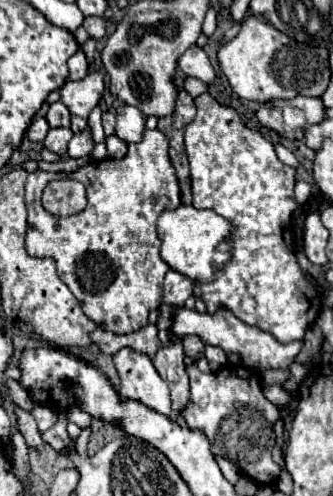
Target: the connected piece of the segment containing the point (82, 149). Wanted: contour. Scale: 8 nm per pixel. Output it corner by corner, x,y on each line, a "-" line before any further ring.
86,130
86,132
74,134
74,138
72,138
70,144
68,144
68,156
70,156
70,158
90,156
92,148
94,148
94,140
92,140
92,134

